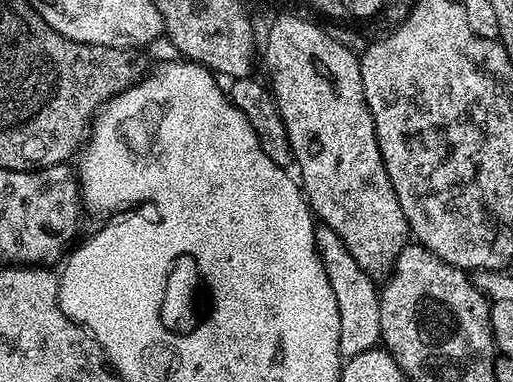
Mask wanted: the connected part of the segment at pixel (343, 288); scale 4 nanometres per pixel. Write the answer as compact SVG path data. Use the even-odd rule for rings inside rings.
M324 226L317 228L317 250L321 253L327 282L331 282L331 291L335 293L335 303L339 306L339 350L342 357L348 358L378 347L381 344L381 327L379 326L381 298L378 285L361 269L359 262L351 258L351 250L343 246L335 230Z

